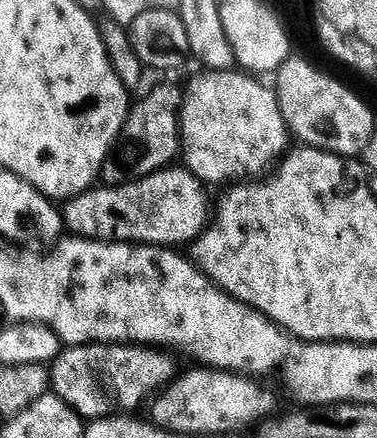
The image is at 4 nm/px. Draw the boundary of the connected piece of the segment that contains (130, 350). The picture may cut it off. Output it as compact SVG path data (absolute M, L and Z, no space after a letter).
M75 344L67 347L49 365L50 386L68 407L87 421L117 413L119 410L134 410L149 401L159 390L175 379L175 357L169 351L140 344Z

